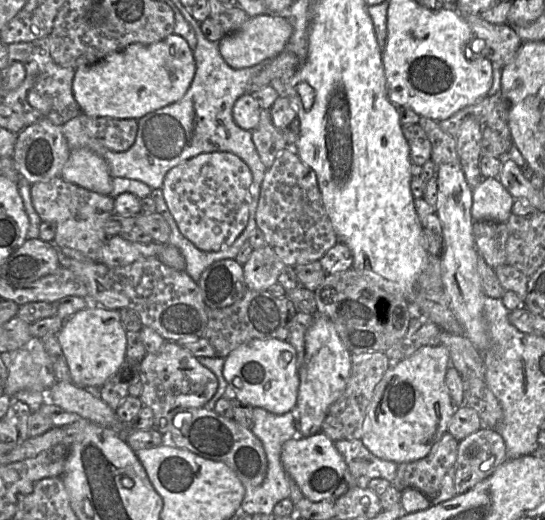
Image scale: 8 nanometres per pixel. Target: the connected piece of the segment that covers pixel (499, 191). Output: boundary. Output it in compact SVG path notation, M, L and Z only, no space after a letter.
M483 178L472 189L472 198L471 216L474 221L502 223L508 221L515 201L498 178Z

